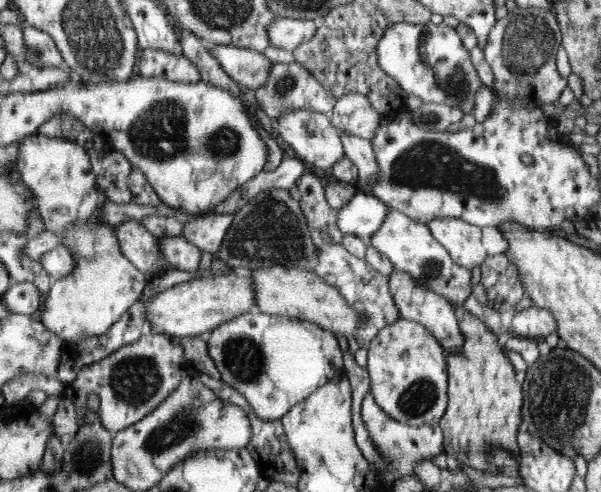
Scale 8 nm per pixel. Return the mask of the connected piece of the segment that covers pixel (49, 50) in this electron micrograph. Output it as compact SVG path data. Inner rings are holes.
M24 25L21 32L25 38L28 56L25 60L33 66L64 66L65 62L50 34L31 25Z

